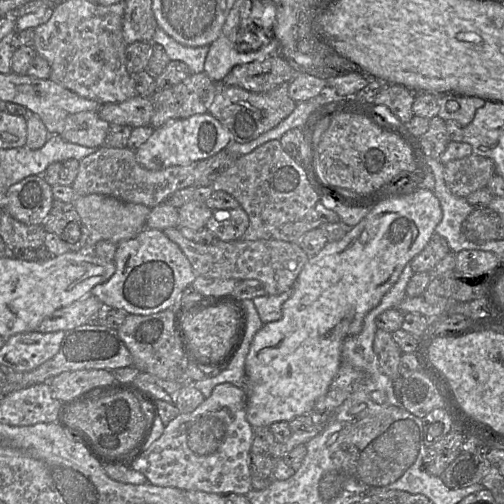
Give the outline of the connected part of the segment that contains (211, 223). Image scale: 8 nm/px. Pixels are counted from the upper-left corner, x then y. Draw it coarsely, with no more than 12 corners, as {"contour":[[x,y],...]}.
{"contour":[[241,208],[212,210],[205,228],[239,240],[249,225]]}

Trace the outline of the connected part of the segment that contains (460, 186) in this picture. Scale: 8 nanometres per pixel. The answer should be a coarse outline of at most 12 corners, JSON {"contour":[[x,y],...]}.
{"contour":[[473,153],[444,166],[452,194],[467,197],[486,187],[494,161]]}

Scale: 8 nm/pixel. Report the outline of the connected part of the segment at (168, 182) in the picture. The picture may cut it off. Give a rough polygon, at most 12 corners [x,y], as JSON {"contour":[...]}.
{"contour":[[103,145],[79,161],[75,197],[152,209],[194,186],[197,163],[147,170]]}

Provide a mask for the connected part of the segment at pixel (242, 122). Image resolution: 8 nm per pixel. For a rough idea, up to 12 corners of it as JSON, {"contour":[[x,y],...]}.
{"contour":[[217,83],[208,113],[238,143],[296,107],[289,83],[250,92]]}

